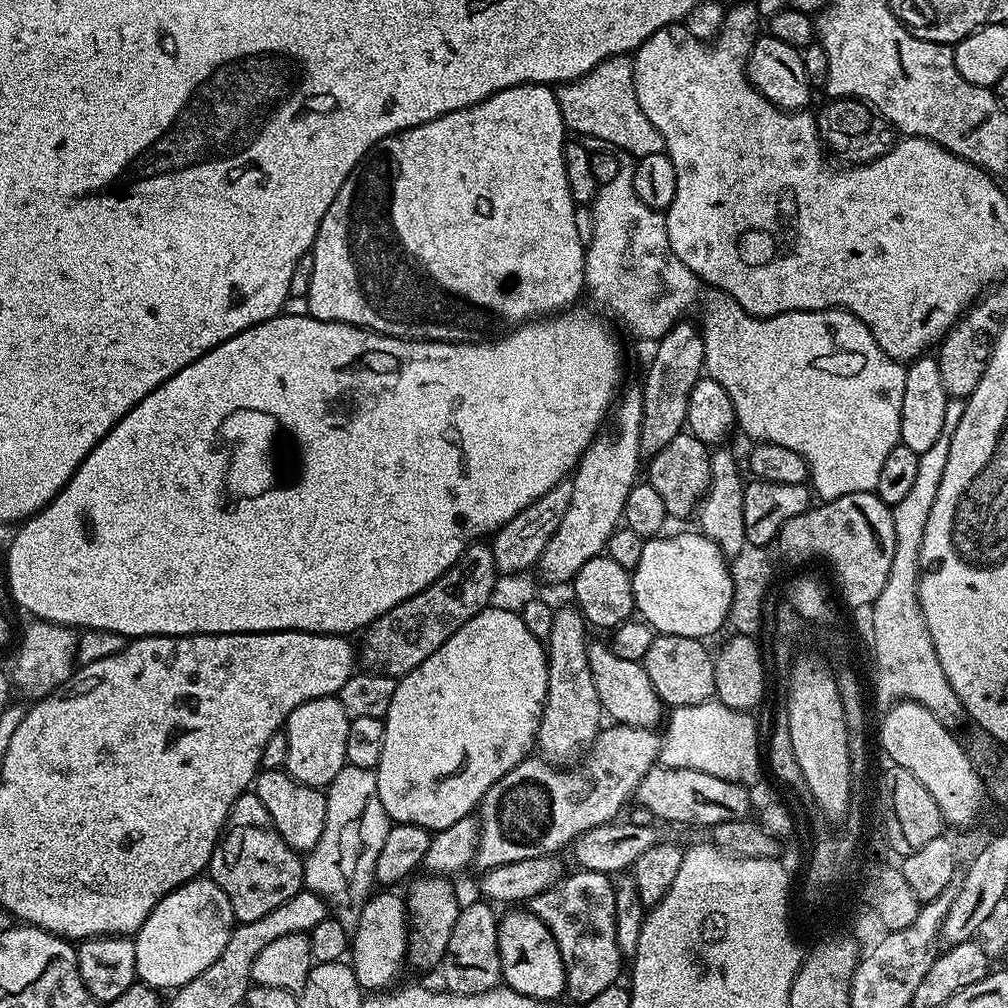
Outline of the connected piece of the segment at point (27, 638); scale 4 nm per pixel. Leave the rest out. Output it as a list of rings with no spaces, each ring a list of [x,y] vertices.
[[[36,620],[24,632],[24,637],[20,640],[20,649],[16,652],[16,665],[10,668],[10,679],[17,693],[21,692],[25,696],[23,699],[28,702],[35,702],[63,688],[68,679],[78,667],[76,648],[79,645],[79,635],[77,629],[68,628],[64,624],[51,624],[49,620]]]

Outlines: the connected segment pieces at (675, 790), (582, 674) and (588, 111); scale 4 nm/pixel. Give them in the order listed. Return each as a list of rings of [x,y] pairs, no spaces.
[[[653,766],[642,778],[636,788],[635,803],[646,806],[655,814],[657,821],[669,820],[672,824],[721,824],[731,820],[743,820],[749,815],[748,807],[752,800],[748,797],[749,789],[742,784],[735,784],[722,778],[714,778],[714,774],[702,774],[702,770],[678,770],[677,768],[662,768]]]
[[[579,608],[555,609],[554,626],[546,641],[548,653],[548,685],[546,702],[540,719],[538,748],[541,748],[543,759],[549,762],[564,762],[583,757],[586,749],[595,740],[601,730],[602,709],[598,690],[594,690],[594,674],[590,674],[588,646],[590,643],[589,625]]]
[[[629,55],[609,56],[582,78],[559,85],[555,93],[559,100],[559,109],[562,110],[565,127],[571,133],[574,131],[584,136],[602,140],[608,143],[605,145],[618,150],[622,148],[625,155],[635,159],[645,157],[646,154],[656,154],[664,151],[665,139],[656,130],[650,118],[646,117],[642,106],[638,103],[637,91],[634,90],[631,57]]]

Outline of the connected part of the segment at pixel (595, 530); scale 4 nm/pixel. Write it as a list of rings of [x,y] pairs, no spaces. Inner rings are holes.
[[[636,391],[623,396],[624,393],[615,401],[610,419],[596,433],[576,465],[571,477],[570,507],[566,509],[562,522],[558,522],[554,538],[546,542],[546,550],[542,550],[540,555],[538,572],[552,584],[567,585],[576,577],[578,570],[590,562],[590,558],[601,555],[607,549],[610,534],[621,527],[626,498],[638,482],[639,476],[636,475],[639,472],[641,475],[642,395]]]

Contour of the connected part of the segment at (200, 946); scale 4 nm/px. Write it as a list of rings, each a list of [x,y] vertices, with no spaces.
[[[199,876],[171,891],[135,933],[137,979],[149,988],[170,992],[202,974],[222,954],[236,925],[225,891],[210,876]]]

